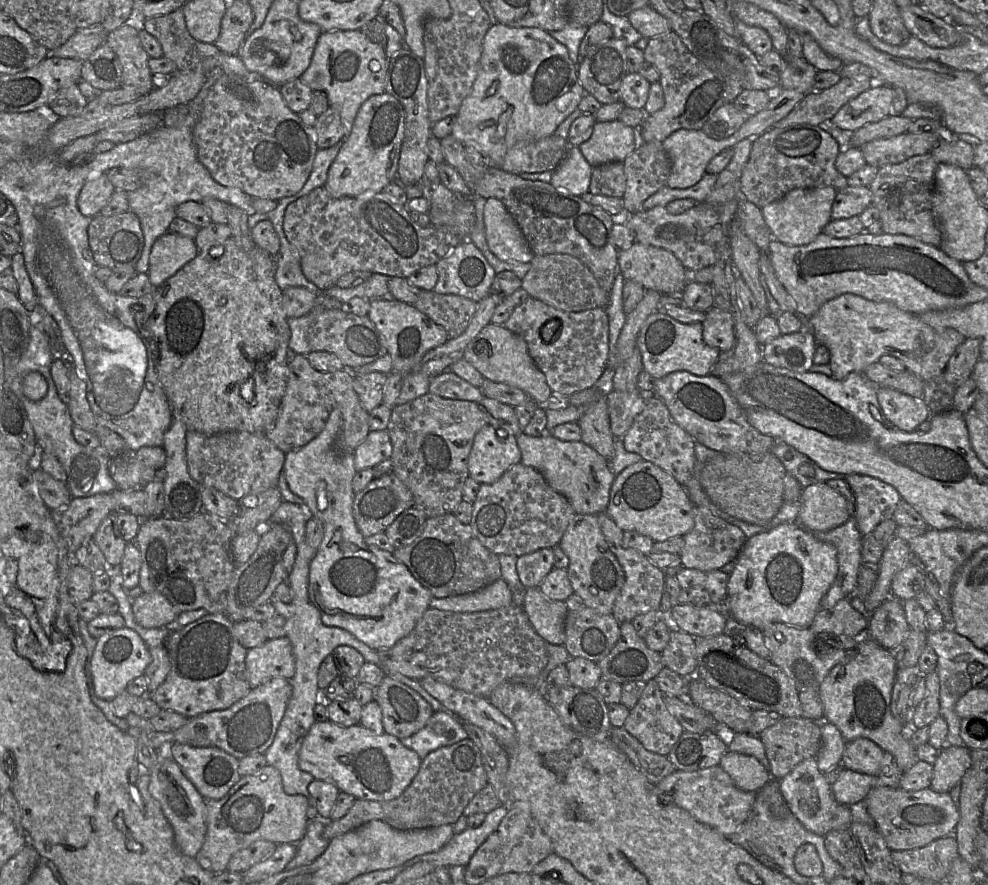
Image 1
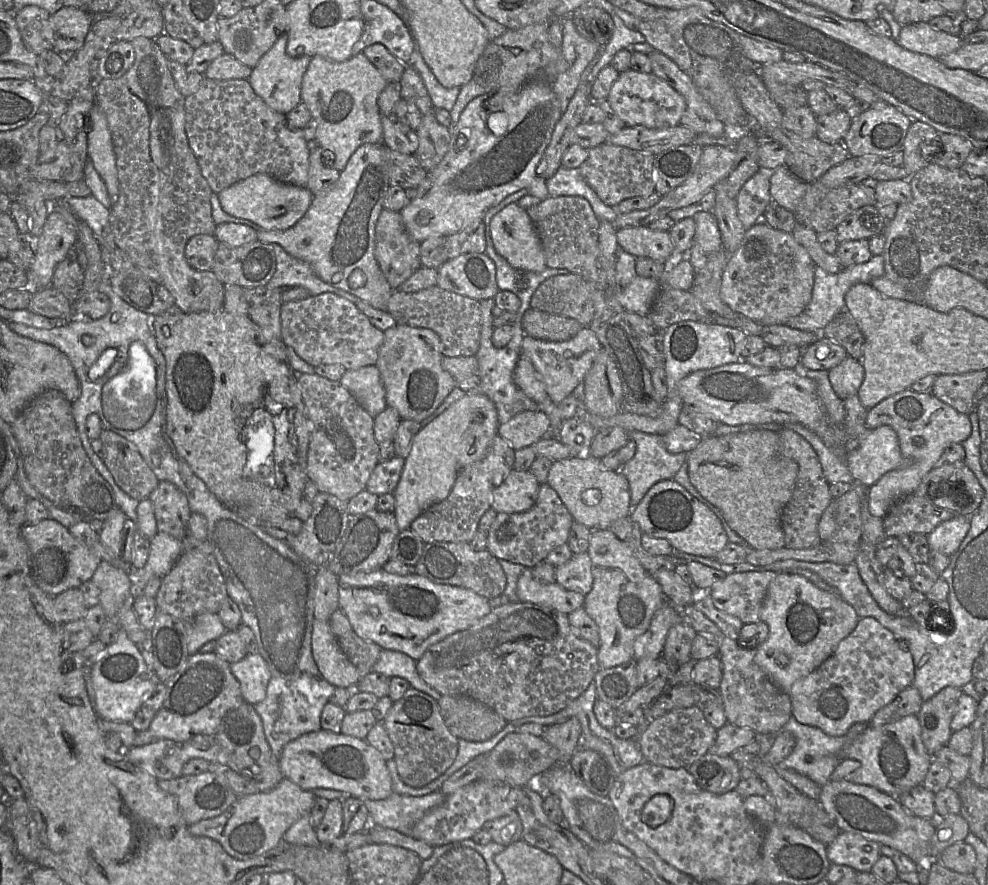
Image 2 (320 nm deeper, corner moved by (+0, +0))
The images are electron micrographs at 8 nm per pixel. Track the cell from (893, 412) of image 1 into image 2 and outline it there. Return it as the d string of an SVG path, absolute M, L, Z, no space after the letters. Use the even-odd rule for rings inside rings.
M911 389L896 393L868 409L865 426L867 429L890 426L898 436L902 454L902 465L885 473L867 489L870 514L882 519L895 502L915 493L922 478L940 462L949 444L962 443L972 430L969 415L958 412L932 394Z

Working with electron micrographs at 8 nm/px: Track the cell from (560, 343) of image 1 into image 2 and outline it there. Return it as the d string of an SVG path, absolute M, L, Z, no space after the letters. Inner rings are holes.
M587 325L567 341L545 341L525 335L522 342L522 354L532 362L545 383L548 397L556 405L560 404L575 391L579 384L583 383L601 349L601 344L595 333Z

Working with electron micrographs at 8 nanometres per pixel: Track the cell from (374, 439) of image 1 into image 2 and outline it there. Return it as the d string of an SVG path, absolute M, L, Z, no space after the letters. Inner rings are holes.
M394 456L386 462L379 462L368 480L368 493L377 497L393 494L399 483L403 468L404 459L398 456Z

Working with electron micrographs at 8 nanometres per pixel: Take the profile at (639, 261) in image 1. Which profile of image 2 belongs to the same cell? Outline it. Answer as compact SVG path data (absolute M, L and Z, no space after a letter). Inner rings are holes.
M649 226L616 229L619 248L636 258L648 257L657 262L673 261L676 257L669 232L653 230Z

